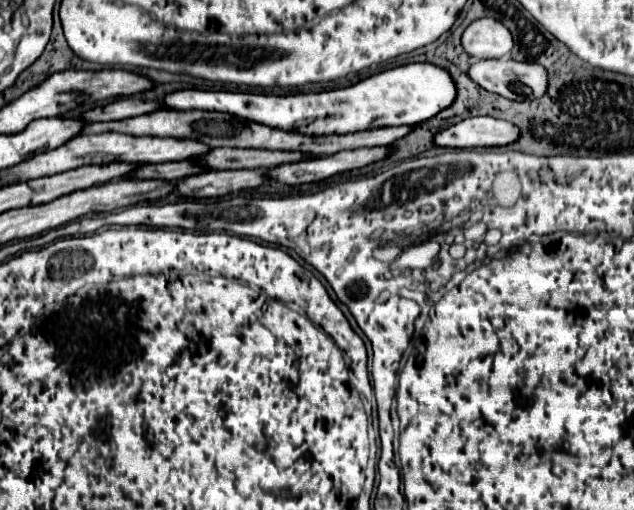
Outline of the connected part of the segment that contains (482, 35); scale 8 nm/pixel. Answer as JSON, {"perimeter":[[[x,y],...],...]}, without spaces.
{"perimeter":[[[492,18],[474,20],[462,34],[462,48],[474,60],[504,58],[512,50],[512,34]]]}

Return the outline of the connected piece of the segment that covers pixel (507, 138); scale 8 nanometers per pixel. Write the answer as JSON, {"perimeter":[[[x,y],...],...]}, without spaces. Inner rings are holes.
{"perimeter":[[[478,116],[466,118],[450,128],[444,128],[434,134],[434,146],[450,146],[450,148],[478,148],[478,146],[504,146],[516,140],[516,128],[512,124]]]}

